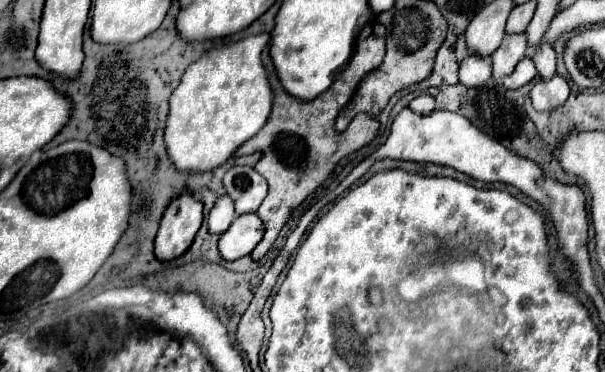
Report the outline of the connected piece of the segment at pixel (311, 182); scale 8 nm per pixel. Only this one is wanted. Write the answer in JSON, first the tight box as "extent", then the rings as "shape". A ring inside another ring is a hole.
{"extent":[235,20,385,260],"shape":[[[371,20],[369,24],[365,24],[365,28],[357,36],[355,54],[353,54],[351,62],[347,64],[347,68],[341,72],[341,76],[331,84],[331,88],[327,92],[323,92],[321,96],[317,96],[311,102],[301,102],[295,98],[289,98],[287,92],[283,90],[283,86],[279,84],[279,80],[275,78],[273,66],[269,62],[265,64],[267,74],[269,74],[269,84],[273,90],[273,108],[271,108],[269,120],[265,122],[261,132],[257,132],[257,136],[249,138],[235,152],[235,156],[261,152],[263,158],[257,162],[255,168],[269,184],[269,192],[257,210],[257,216],[263,220],[263,226],[265,226],[265,236],[251,252],[253,260],[261,260],[265,256],[265,252],[273,246],[279,230],[287,222],[291,210],[297,208],[311,192],[315,192],[317,186],[321,186],[329,178],[329,174],[335,170],[339,160],[359,148],[363,148],[365,144],[369,144],[375,138],[379,122],[375,118],[369,118],[367,114],[353,118],[351,124],[347,126],[347,130],[341,134],[337,134],[333,130],[333,124],[335,124],[335,118],[341,112],[341,108],[353,96],[359,80],[365,74],[369,74],[371,70],[375,70],[381,64],[383,56],[385,56],[385,28],[381,24],[377,24],[377,20]]]}

